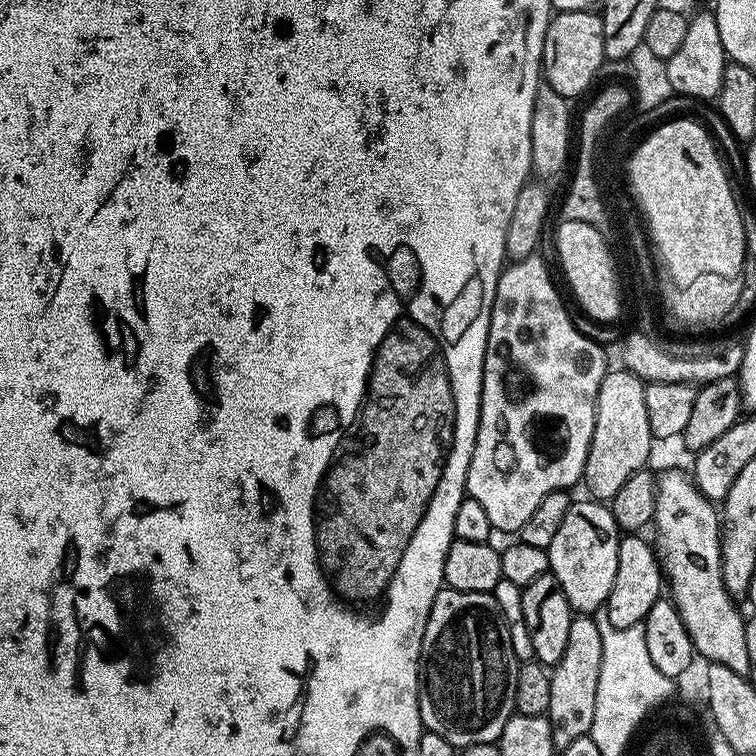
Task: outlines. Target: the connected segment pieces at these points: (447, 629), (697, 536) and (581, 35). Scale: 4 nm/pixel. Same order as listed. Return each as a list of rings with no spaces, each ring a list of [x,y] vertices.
[[[447,586],[440,589],[440,593],[434,598],[434,606],[430,610],[430,618],[426,622],[424,641],[420,651],[420,723],[427,731],[434,734],[442,734],[446,742],[450,742],[457,750],[463,750],[474,743],[495,744],[500,739],[506,722],[516,712],[516,687],[518,686],[518,670],[521,660],[514,654],[514,646],[510,642],[510,630],[508,623],[500,612],[500,607],[495,595],[490,592],[467,592],[466,590],[454,590]]]
[[[672,468],[669,472],[660,472],[656,482],[656,559],[659,560],[663,579],[672,587],[670,599],[676,605],[678,614],[690,634],[690,642],[697,653],[705,656],[705,661],[730,666],[734,674],[747,677],[750,665],[746,659],[745,617],[736,609],[737,601],[726,590],[722,578],[722,558],[720,542],[722,539],[722,520],[713,501],[706,499],[702,490],[698,490],[696,481],[687,471],[679,472]]]
[[[556,12],[548,21],[546,38],[544,39],[544,59],[542,76],[546,83],[558,94],[569,98],[580,96],[596,80],[600,67],[605,67],[604,35],[602,34],[602,18],[596,12]]]

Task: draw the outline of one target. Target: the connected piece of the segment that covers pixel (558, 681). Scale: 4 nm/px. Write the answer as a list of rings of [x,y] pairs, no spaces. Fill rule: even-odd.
[[[573,615],[566,650],[550,672],[550,706],[546,715],[556,749],[570,746],[570,742],[578,742],[578,738],[591,733],[594,705],[598,703],[598,674],[602,674],[602,634],[598,634],[591,615]]]

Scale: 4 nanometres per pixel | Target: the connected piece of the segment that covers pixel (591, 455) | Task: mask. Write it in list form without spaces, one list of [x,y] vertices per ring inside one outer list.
[[[623,366],[613,367],[605,372],[602,378],[602,386],[598,386],[598,398],[596,399],[596,417],[594,418],[594,434],[590,438],[590,450],[586,454],[586,466],[584,467],[583,487],[588,487],[587,495],[593,500],[610,502],[618,490],[622,490],[626,478],[641,471],[652,452],[654,437],[650,430],[650,418],[646,418],[646,394],[644,393],[644,381],[640,380],[632,372]]]

